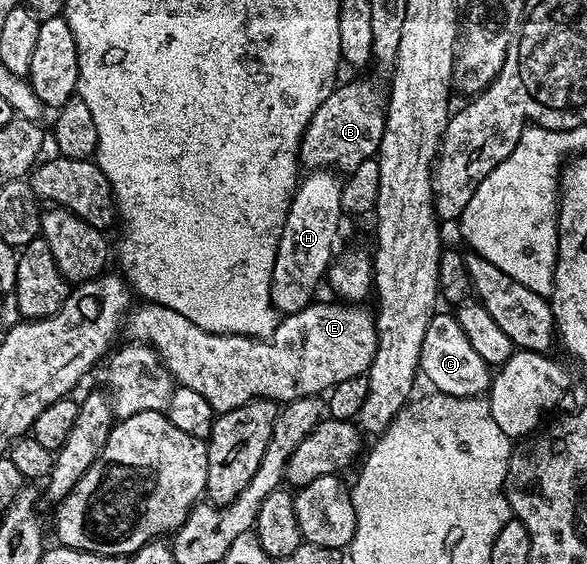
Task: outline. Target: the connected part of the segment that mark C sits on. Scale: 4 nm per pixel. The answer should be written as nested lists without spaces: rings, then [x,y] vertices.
[[[435,312],[428,328],[424,332],[424,344],[420,344],[420,360],[418,369],[421,377],[431,382],[433,389],[440,394],[456,396],[457,398],[477,398],[489,391],[492,381],[492,368],[472,348],[464,328],[458,323],[453,313]]]

